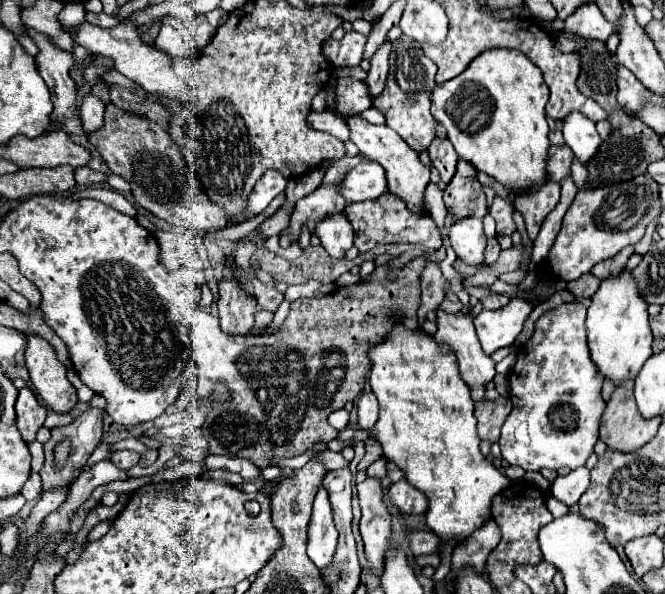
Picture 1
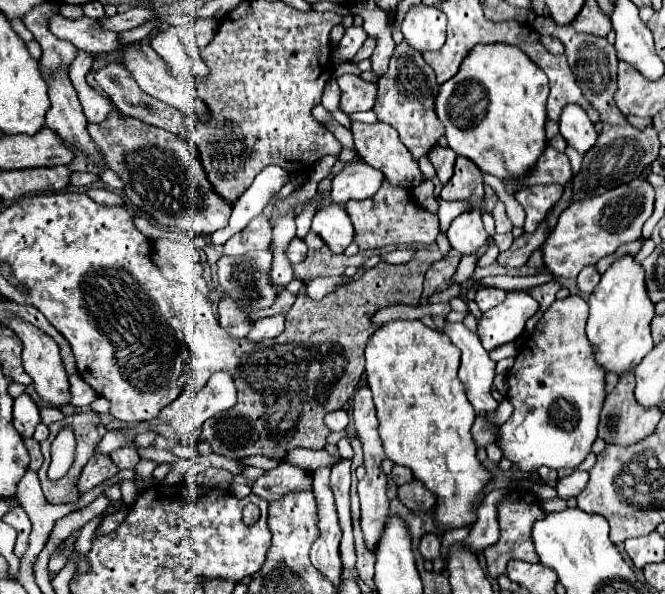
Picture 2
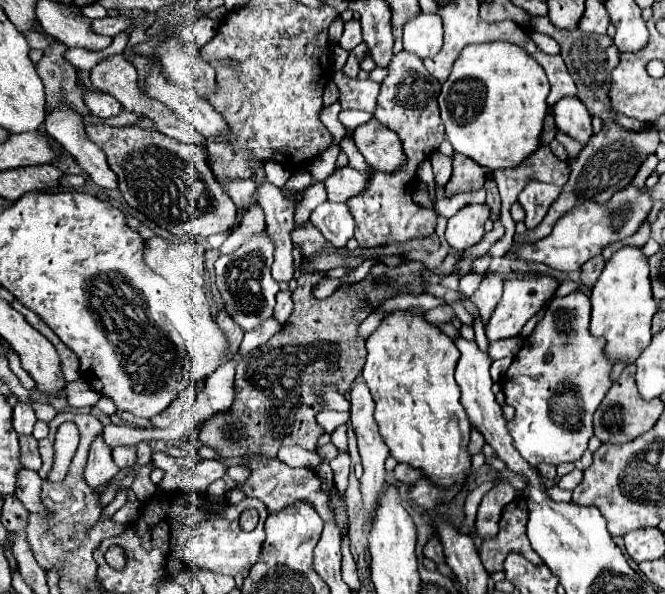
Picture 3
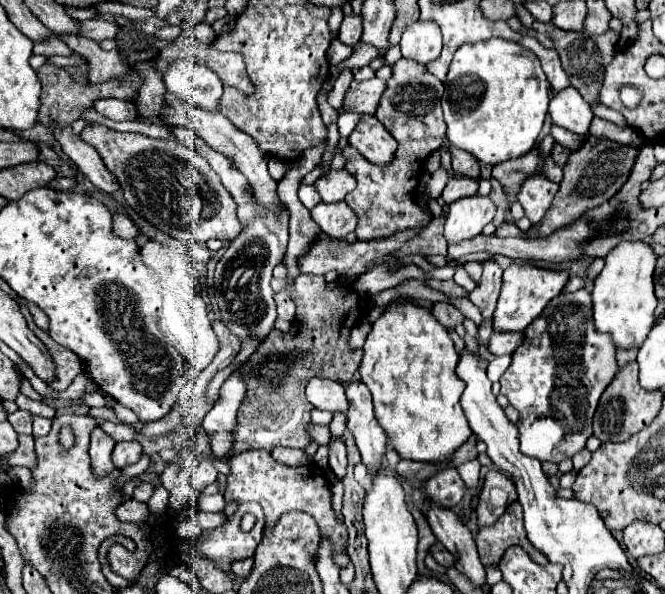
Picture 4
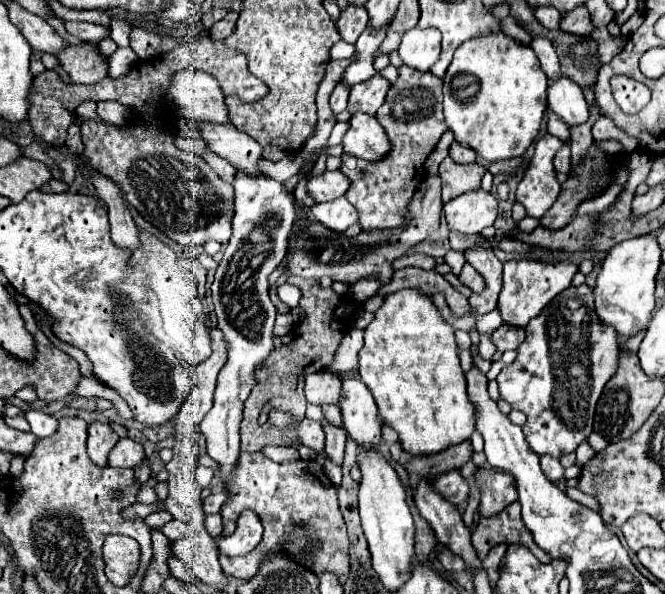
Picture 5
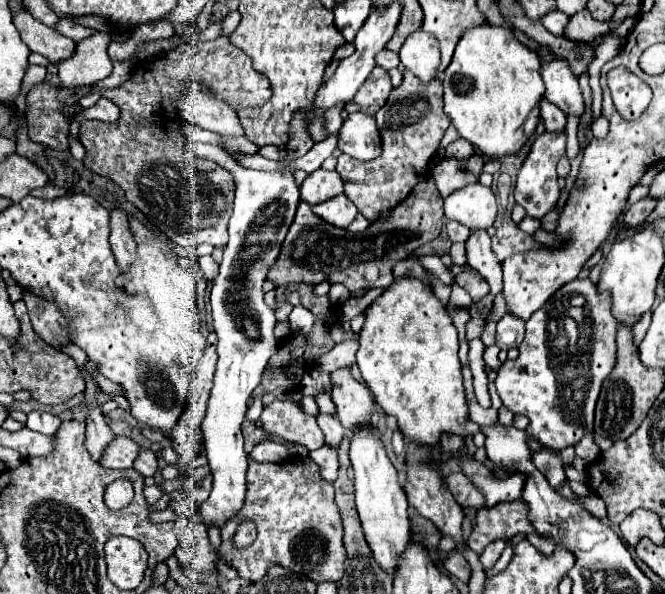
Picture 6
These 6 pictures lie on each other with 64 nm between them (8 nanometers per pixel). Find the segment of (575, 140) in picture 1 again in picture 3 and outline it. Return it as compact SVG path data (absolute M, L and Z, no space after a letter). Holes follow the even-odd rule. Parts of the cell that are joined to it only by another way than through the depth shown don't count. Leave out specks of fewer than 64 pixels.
M562 98L556 106L552 106L552 114L558 130L580 140L582 144L586 144L592 136L592 114L580 98Z

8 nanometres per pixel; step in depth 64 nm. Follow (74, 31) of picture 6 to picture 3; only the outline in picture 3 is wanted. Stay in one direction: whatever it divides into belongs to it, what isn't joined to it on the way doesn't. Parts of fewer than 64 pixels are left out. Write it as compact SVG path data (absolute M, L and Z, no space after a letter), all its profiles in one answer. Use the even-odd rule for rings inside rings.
M118 16L118 18L102 18L102 20L92 20L92 32L102 34L102 36L110 36L114 38L116 34L124 32L130 26L130 18L126 16Z

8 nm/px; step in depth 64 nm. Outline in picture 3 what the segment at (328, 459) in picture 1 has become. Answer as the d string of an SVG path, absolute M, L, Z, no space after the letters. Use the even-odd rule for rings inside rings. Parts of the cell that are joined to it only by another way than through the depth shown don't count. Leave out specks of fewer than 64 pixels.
M282 446L278 450L278 458L292 468L302 468L302 466L316 468L320 464L320 456L316 452L310 452L298 446Z

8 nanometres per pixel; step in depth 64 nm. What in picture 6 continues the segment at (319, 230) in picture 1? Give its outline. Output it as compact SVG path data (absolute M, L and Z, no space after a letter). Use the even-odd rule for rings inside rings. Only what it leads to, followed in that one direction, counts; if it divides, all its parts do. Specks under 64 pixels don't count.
M338 194L336 198L330 198L326 202L320 202L316 206L312 206L314 214L324 218L326 222L338 226L338 228L348 228L354 220L354 216L358 214L356 206L352 202L348 202L348 198L344 194Z

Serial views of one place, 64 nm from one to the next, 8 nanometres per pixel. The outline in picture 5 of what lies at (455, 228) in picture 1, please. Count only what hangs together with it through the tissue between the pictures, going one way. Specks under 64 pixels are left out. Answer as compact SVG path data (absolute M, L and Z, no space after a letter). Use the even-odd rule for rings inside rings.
M478 188L464 192L444 204L448 228L456 234L478 234L486 226L492 226L498 214L498 200Z

